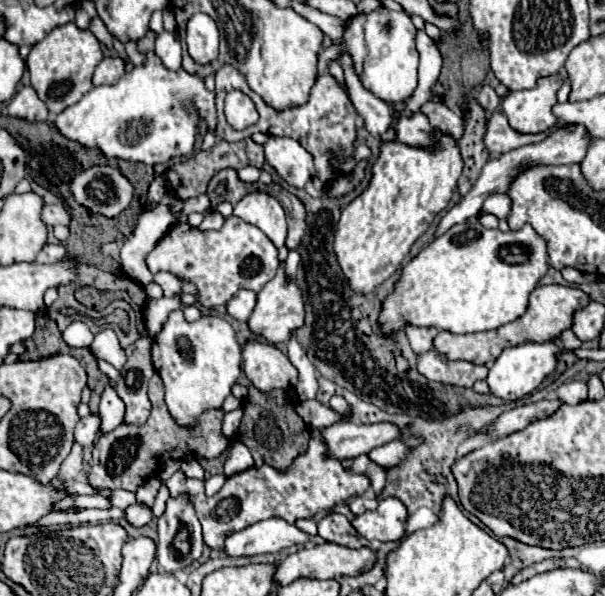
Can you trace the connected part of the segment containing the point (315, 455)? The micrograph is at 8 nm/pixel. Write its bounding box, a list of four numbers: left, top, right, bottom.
[164,428,370,552]

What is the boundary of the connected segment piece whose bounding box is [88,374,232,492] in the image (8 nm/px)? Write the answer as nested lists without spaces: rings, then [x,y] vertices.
[[[154,374],[148,382],[148,396],[152,402],[152,414],[144,424],[140,426],[122,424],[114,432],[100,436],[98,442],[94,444],[92,468],[88,472],[88,484],[92,488],[96,490],[122,488],[136,492],[136,488],[142,482],[146,482],[148,478],[160,472],[164,458],[212,460],[232,448],[232,438],[226,438],[222,434],[222,420],[226,414],[222,408],[216,412],[204,412],[200,426],[194,430],[186,430],[186,428],[178,428],[178,424],[174,424],[172,416],[168,414],[168,408],[164,404],[164,384],[158,374]]]

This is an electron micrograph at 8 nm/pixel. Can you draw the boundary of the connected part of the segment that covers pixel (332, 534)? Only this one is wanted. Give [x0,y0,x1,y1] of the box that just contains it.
[318,512,370,548]

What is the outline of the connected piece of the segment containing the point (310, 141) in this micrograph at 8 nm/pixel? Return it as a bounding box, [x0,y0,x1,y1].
[216,64,356,182]

